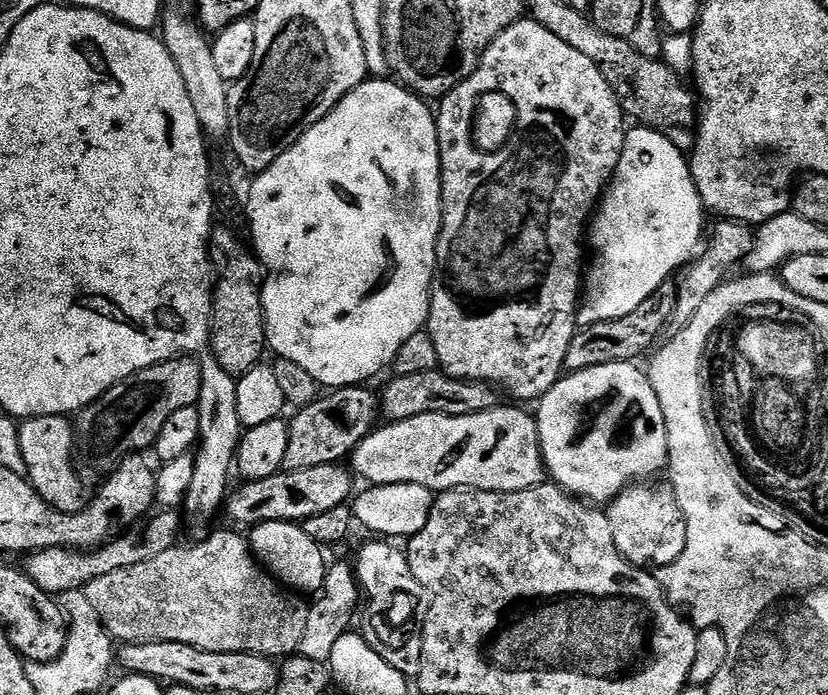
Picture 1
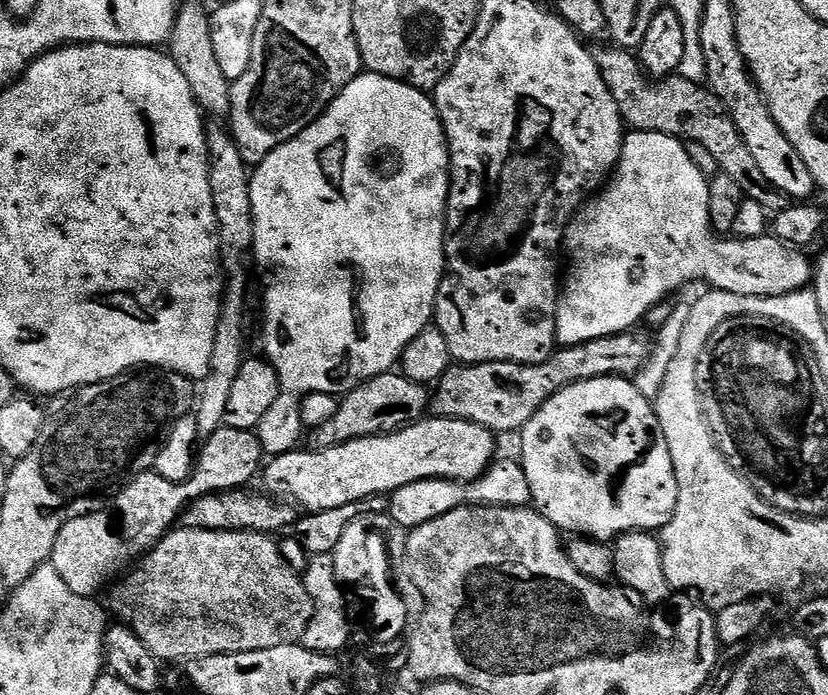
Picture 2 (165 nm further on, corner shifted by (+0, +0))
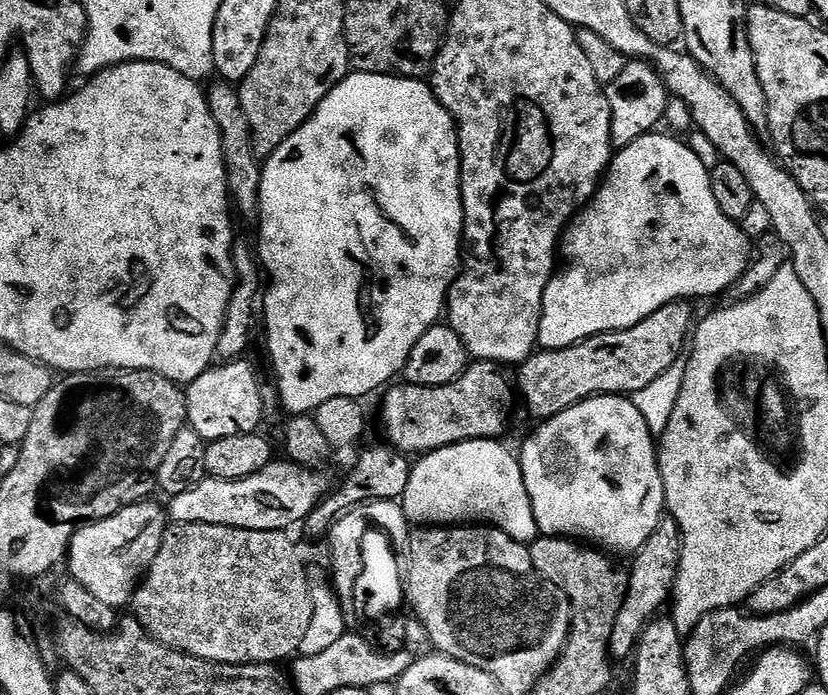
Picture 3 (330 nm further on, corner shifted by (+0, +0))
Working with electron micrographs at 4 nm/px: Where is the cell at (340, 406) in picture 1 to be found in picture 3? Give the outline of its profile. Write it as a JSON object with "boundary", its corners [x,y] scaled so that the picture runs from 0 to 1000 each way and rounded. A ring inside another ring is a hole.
{"boundary":[[[577,518],[566,522],[558,540],[539,555],[511,558],[492,550],[475,551],[463,565],[464,577],[459,581],[463,632],[489,653],[527,650],[564,633],[604,633],[614,616],[618,570],[621,576],[615,542],[612,547],[604,535],[607,534],[589,518]]]}

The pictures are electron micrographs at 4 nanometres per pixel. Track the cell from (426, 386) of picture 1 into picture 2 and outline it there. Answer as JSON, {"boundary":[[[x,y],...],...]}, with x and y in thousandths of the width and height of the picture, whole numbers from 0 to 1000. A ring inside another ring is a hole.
{"boundary":[[[760,475],[746,483],[728,483],[721,489],[709,489],[702,495],[688,495],[673,499],[664,515],[653,524],[622,524],[621,521],[587,521],[586,524],[557,524],[541,529],[539,538],[528,547],[519,564],[519,593],[523,600],[539,604],[562,604],[581,610],[595,624],[604,622],[627,623],[650,596],[650,590],[674,561],[688,555],[693,550],[708,550],[713,544],[732,544],[733,541],[752,541],[763,544],[781,521],[785,495],[767,476]]]}

